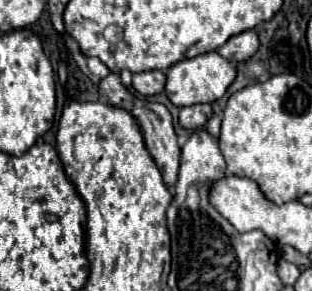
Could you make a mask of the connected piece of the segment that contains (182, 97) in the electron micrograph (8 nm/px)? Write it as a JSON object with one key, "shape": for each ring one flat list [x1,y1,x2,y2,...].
{"shape":[[203,53,193,59,177,61,173,67,165,71,165,95,169,101,177,107,189,107,195,103,213,103,215,99,221,99,227,91,227,87,235,79,235,67,227,59,223,59,219,53]]}

